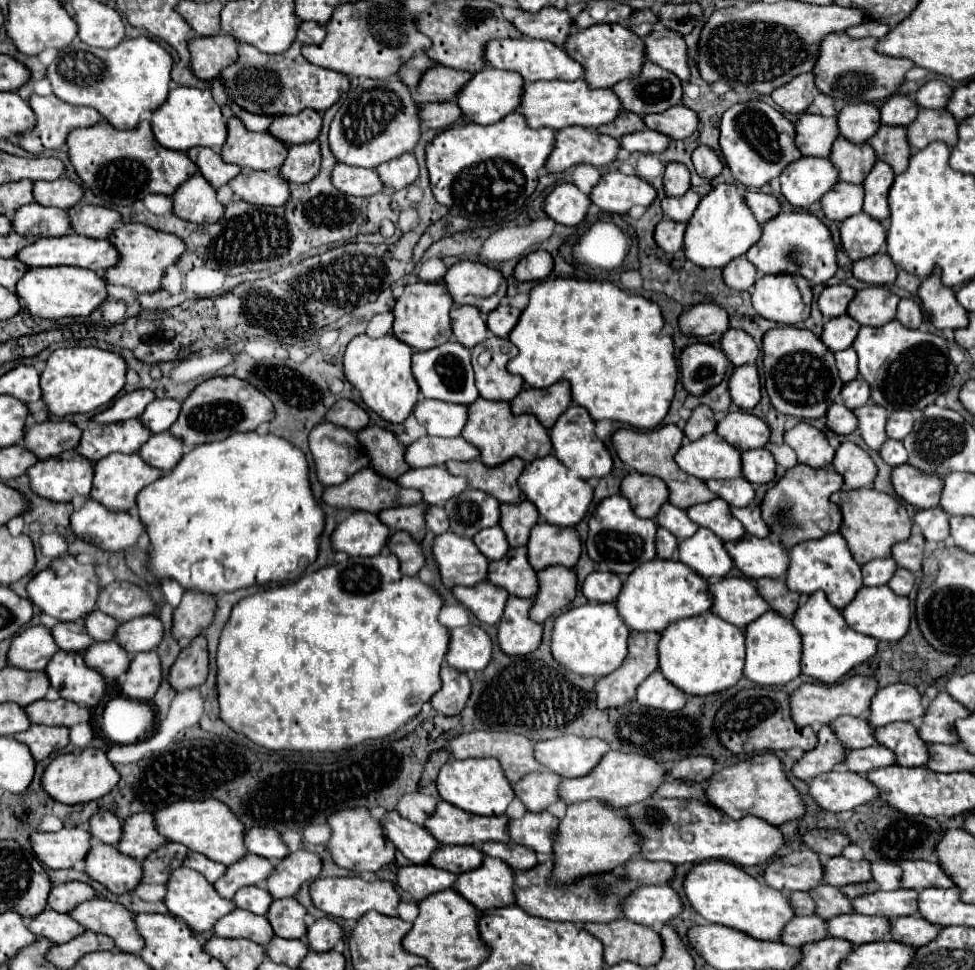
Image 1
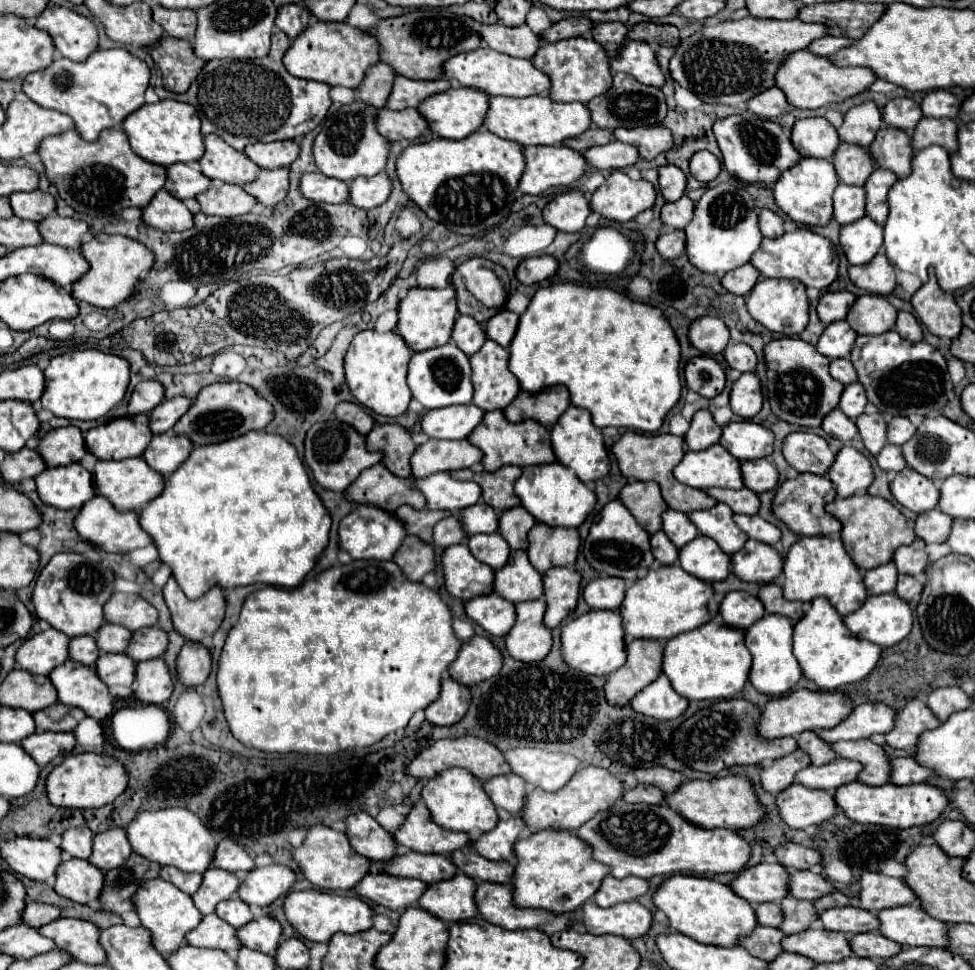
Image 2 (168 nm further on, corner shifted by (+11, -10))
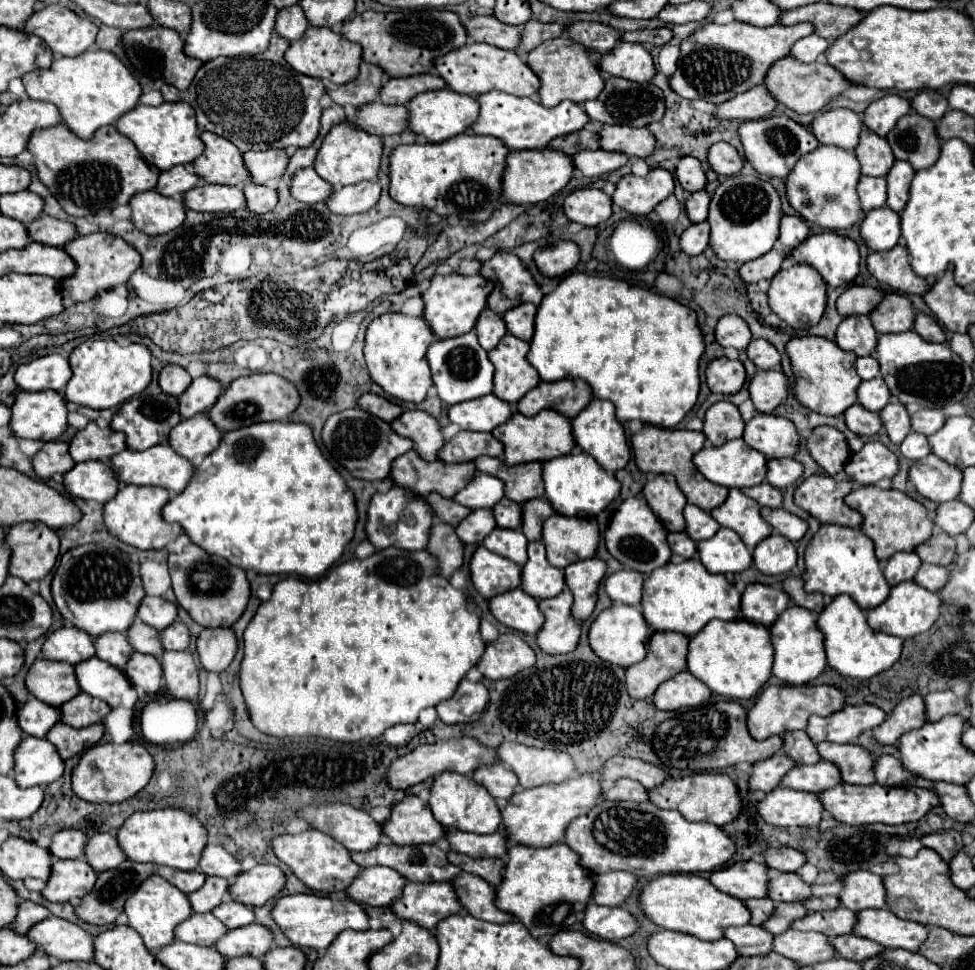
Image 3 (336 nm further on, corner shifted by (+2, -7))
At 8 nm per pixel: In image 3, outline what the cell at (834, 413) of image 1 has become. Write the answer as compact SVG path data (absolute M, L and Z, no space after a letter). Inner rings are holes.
M854 404L844 412L844 422L848 430L852 430L858 436L872 436L882 428L878 414L864 410L860 404Z

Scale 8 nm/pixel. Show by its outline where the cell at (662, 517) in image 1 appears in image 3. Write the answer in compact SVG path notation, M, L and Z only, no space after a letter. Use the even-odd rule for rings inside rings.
M686 506L684 518L686 518L686 532L688 536L692 536L694 542L712 538L720 528L718 522L706 510L700 510L698 506Z

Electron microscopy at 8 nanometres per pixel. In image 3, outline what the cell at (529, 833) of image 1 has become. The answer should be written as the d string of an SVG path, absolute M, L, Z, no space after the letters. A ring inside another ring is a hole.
M454 830L446 834L446 840L452 850L468 854L472 858L502 858L508 852L506 846L508 834L504 830L494 834L484 834L484 836Z

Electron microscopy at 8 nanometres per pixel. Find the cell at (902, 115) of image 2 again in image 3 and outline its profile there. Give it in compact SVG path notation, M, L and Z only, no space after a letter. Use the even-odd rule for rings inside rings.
M922 90L922 92L918 92L914 96L912 110L916 114L920 114L920 116L930 118L930 120L940 120L946 114L946 110L948 110L948 102L936 90Z

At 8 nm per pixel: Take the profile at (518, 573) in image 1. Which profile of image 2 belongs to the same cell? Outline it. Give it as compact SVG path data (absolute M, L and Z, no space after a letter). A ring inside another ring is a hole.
M513 551L507 565L495 571L495 593L511 603L543 597L543 575L529 563L527 551Z

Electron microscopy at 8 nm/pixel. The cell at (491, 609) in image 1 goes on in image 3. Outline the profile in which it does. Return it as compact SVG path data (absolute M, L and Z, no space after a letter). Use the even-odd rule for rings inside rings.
M520 588L490 598L488 606L498 622L524 634L536 634L540 630L540 624L544 622L538 602L532 596L524 594Z

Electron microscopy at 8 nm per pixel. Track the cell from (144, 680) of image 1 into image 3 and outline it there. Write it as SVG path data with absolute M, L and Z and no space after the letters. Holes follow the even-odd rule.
M188 650L164 652L160 658L160 666L162 666L162 686L172 698L180 698L180 700L196 698L196 694L198 694L198 662L194 660L194 656Z

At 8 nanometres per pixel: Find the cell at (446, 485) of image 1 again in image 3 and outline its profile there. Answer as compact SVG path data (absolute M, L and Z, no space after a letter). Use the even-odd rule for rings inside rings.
M476 474L452 500L474 510L474 508L492 508L502 496L504 496L502 480L486 474Z

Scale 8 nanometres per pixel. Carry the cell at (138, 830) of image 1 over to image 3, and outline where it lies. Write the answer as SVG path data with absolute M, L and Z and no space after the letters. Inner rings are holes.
M98 832L98 834L94 834L86 844L84 858L96 872L116 868L126 860L124 850L120 848L114 832Z

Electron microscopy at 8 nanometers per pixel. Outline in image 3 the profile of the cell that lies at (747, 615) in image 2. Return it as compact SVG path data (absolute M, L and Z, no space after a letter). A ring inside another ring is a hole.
M748 584L742 594L742 618L770 626L788 608L788 594L764 584Z

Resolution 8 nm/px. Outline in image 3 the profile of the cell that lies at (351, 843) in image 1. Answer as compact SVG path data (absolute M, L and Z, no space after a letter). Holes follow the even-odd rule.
M306 830L302 834L282 834L278 838L274 838L272 848L276 852L276 856L286 862L292 872L312 890L318 892L340 892L346 890L348 884L352 884L352 880L362 872L362 868L350 858L350 852L338 844L336 840L332 840L332 836L320 832L320 830Z

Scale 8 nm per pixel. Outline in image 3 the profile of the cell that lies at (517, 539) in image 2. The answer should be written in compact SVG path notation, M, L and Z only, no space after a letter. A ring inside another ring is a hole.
M528 500L522 504L522 532L524 536L532 540L542 538L542 524L548 516L552 516L554 510L548 504L548 500Z

